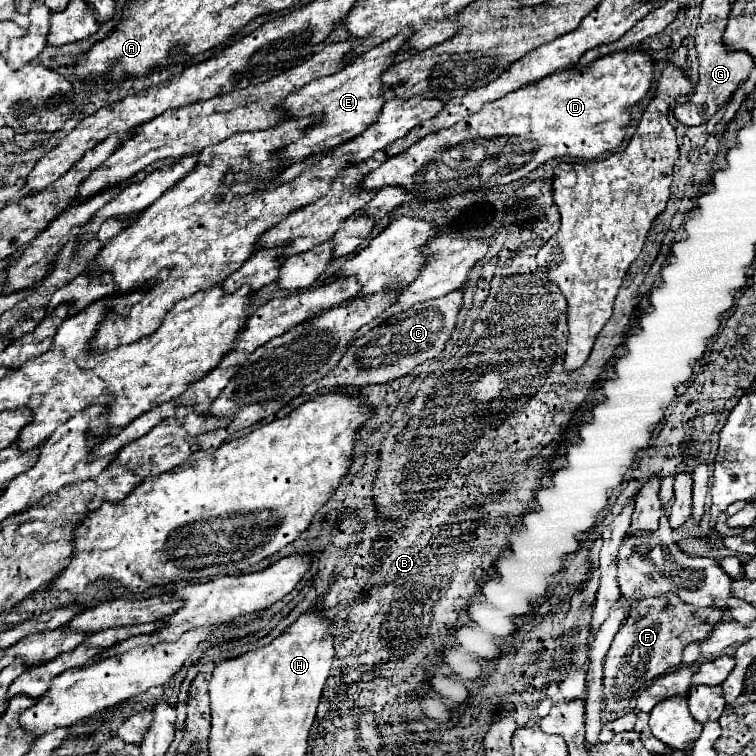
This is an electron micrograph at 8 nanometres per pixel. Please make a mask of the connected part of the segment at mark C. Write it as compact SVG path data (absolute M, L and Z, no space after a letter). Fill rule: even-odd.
M456 289L440 299L430 299L424 303L418 303L410 307L408 311L402 311L398 315L388 317L374 329L370 329L366 335L356 339L346 355L340 359L338 367L322 377L320 381L308 385L304 391L320 391L328 387L346 387L346 385L356 385L356 387L366 387L366 385L376 385L376 383L388 383L398 377L408 375L416 365L436 359L442 349L446 347L448 339L452 337L452 331L456 329L458 323L458 311L464 303L464 289ZM390 331L398 331L398 343L394 337L390 337Z

